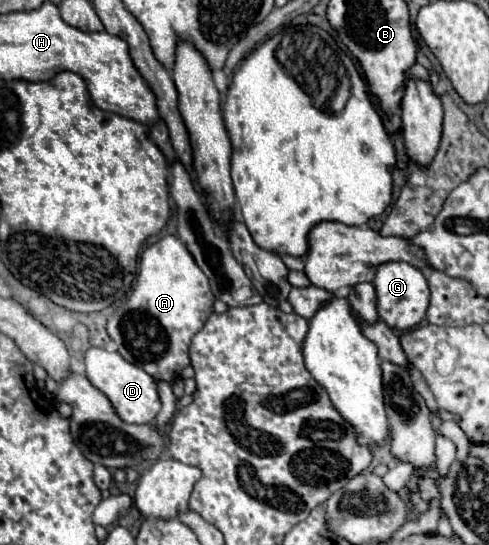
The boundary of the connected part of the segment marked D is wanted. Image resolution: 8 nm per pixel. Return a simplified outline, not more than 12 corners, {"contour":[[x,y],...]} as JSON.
{"contour":[[89,348],[87,378],[127,424],[161,410],[157,382],[117,352]]}

